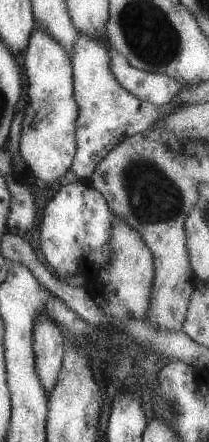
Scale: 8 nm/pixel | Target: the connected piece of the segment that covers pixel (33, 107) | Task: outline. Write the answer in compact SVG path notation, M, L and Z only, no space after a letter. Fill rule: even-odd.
M36 26L30 32L22 66L28 78L28 101L21 124L19 153L32 178L50 185L58 182L60 176L70 169L76 153L75 123L78 112L73 96L71 58L44 28Z

